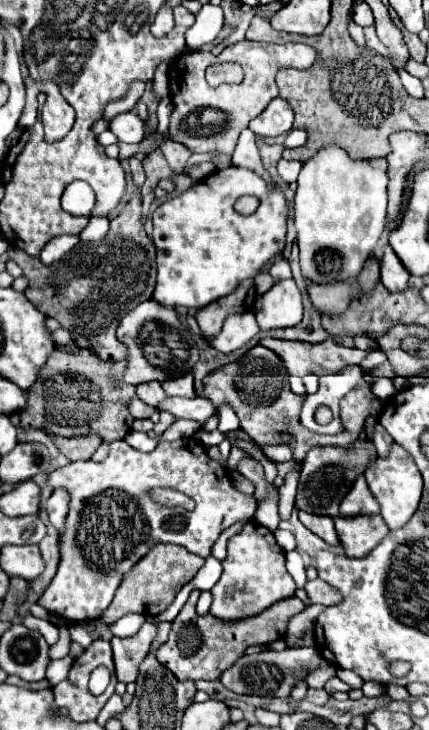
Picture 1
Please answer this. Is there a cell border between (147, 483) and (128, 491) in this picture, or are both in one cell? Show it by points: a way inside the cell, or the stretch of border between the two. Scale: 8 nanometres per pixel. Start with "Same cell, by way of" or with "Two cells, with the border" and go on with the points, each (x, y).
Same cell, by way of (137, 487)

